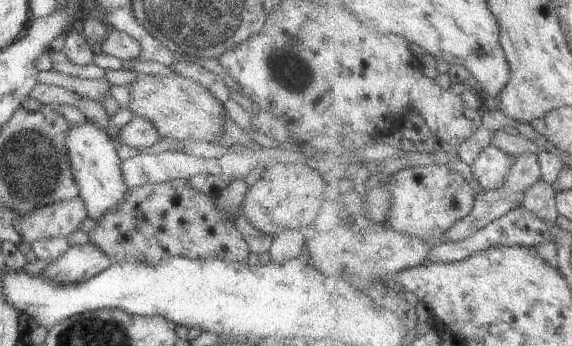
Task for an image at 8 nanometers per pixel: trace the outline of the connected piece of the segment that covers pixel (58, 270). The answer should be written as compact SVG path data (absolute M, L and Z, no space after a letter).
M92 242L69 246L57 260L41 273L43 277L58 283L86 282L112 265L111 259Z

